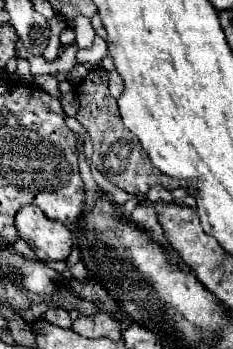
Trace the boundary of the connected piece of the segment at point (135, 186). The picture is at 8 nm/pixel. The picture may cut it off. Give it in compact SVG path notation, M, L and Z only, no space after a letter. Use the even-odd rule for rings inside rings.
M97 68L91 70L81 84L77 86L77 100L79 100L79 112L77 112L77 120L85 126L85 130L91 136L93 142L93 156L91 156L91 164L103 172L103 176L113 182L117 188L125 190L127 194L133 196L145 196L147 190L151 186L163 186L165 190L175 190L173 188L173 178L161 174L149 160L147 152L141 148L139 140L123 126L119 110L117 110L117 100L109 94L107 88L107 70Z

